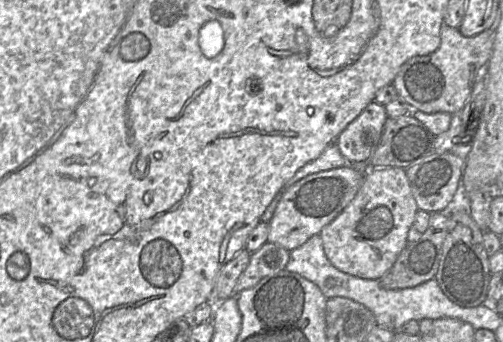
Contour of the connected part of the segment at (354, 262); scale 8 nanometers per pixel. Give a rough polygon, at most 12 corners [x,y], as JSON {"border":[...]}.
{"border":[[369,169],[319,234],[341,272],[379,280],[418,210],[405,169]]}

